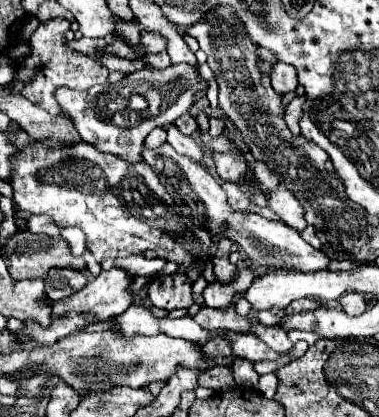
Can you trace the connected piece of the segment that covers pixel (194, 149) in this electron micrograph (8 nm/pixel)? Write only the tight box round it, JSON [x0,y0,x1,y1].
[166,124,202,162]

